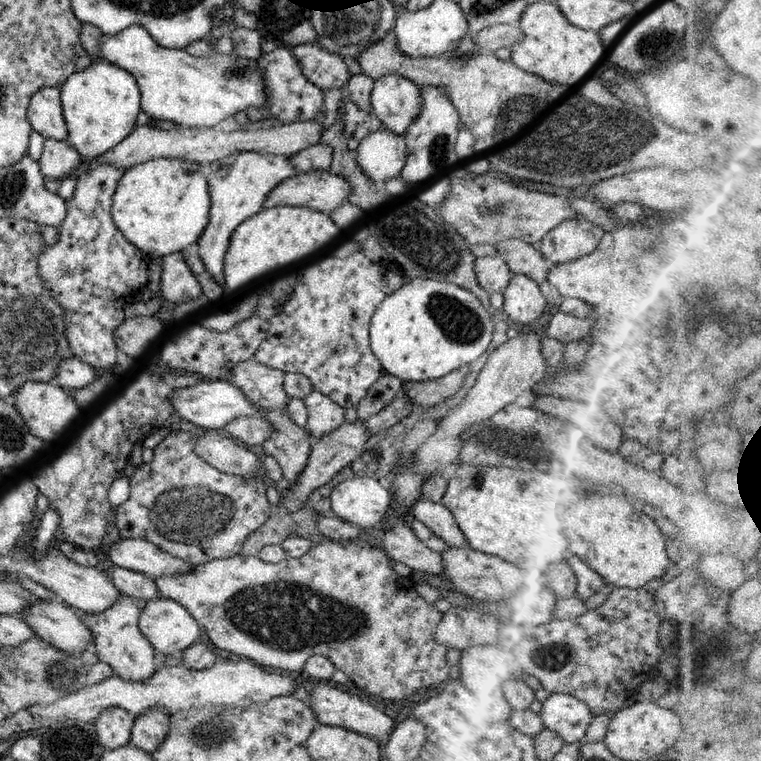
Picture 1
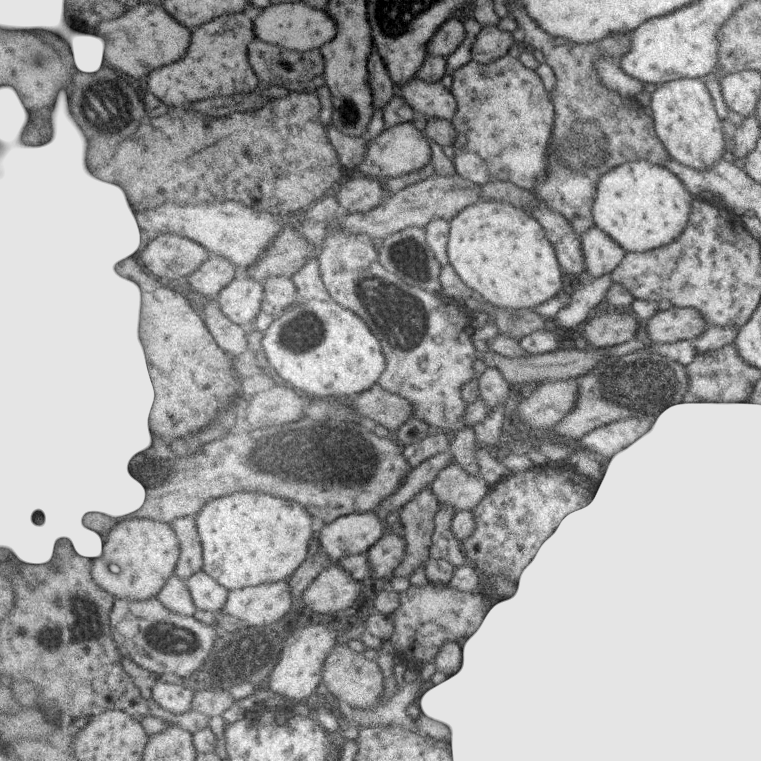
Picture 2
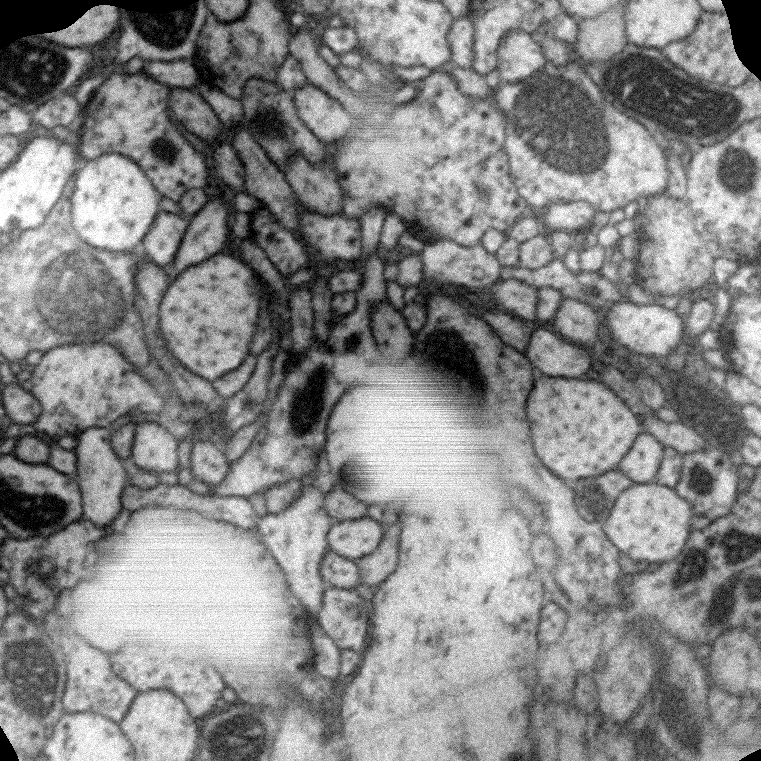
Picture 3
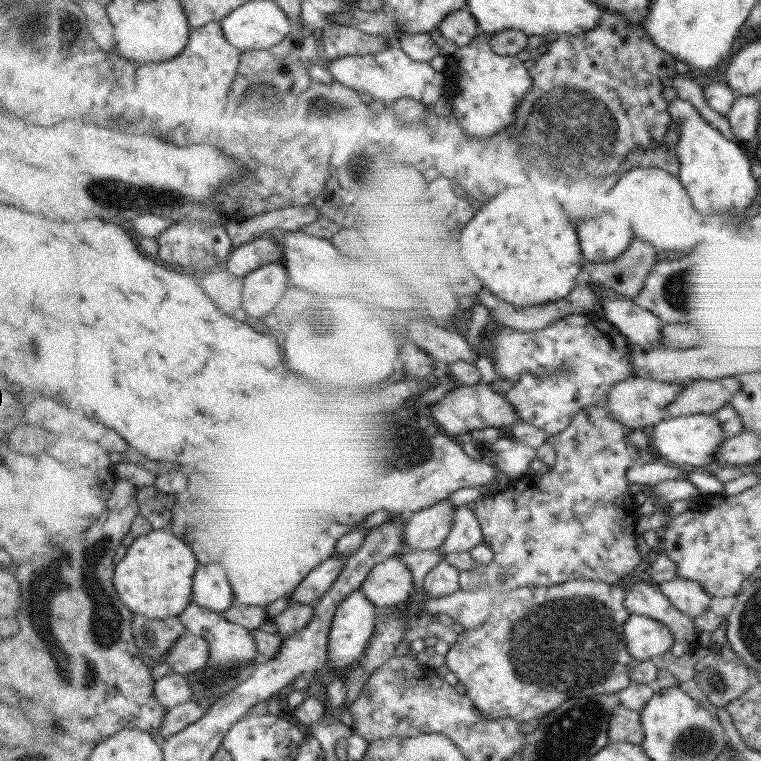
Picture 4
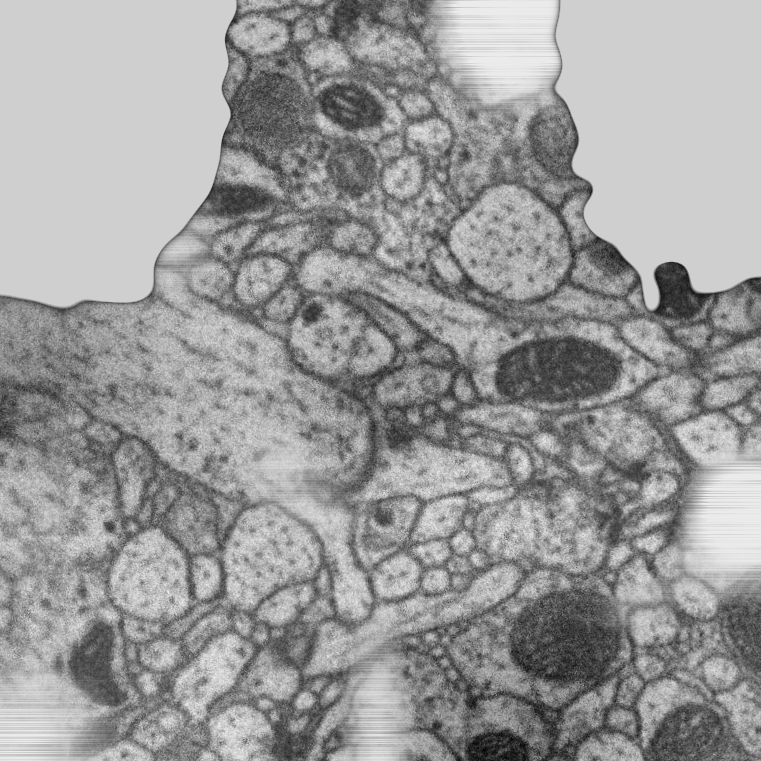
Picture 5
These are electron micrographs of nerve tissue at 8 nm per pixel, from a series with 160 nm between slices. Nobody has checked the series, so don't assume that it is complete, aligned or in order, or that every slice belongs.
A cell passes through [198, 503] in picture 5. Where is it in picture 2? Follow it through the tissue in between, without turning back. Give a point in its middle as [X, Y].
[193, 561]

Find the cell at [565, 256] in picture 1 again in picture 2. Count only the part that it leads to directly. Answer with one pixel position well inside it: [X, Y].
[171, 256]

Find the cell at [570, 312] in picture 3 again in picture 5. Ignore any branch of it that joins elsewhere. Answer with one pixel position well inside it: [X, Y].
[399, 577]

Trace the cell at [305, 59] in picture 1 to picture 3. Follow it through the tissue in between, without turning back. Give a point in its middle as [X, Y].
[21, 406]

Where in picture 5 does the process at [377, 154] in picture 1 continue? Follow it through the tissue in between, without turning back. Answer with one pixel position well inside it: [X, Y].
[433, 136]

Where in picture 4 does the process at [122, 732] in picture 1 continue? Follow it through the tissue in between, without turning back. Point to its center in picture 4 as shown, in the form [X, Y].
[681, 736]

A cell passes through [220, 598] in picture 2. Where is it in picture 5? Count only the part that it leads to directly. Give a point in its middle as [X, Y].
[207, 569]

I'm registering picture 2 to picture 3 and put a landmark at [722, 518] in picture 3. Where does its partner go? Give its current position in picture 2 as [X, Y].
[116, 636]

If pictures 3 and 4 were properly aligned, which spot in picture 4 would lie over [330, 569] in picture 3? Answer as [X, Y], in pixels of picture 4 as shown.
[240, 261]

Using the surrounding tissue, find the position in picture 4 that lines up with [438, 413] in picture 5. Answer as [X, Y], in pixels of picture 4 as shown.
[449, 416]

